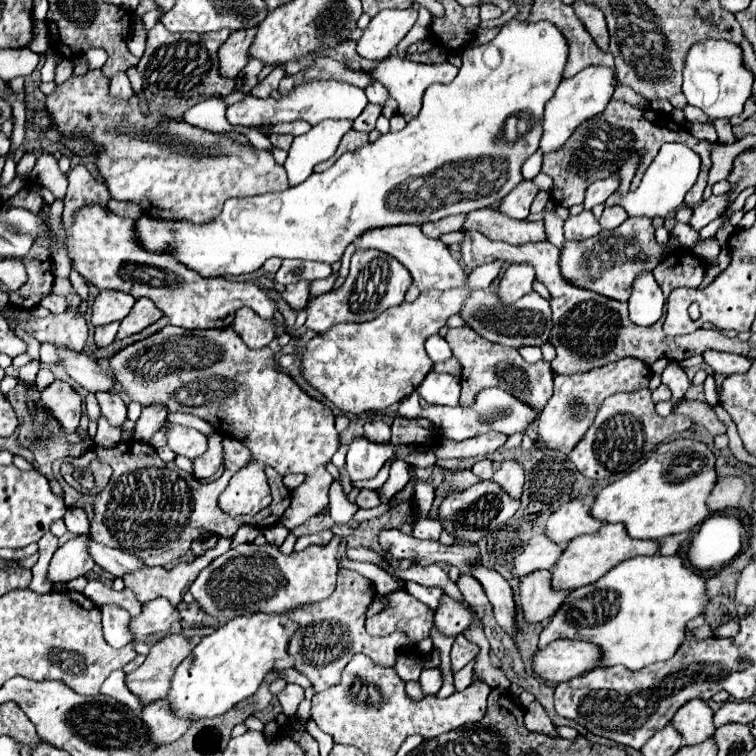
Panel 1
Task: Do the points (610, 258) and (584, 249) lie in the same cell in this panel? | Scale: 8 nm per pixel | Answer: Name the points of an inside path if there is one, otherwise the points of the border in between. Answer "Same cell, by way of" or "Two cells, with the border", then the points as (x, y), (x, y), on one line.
Same cell, by way of (597, 255)

